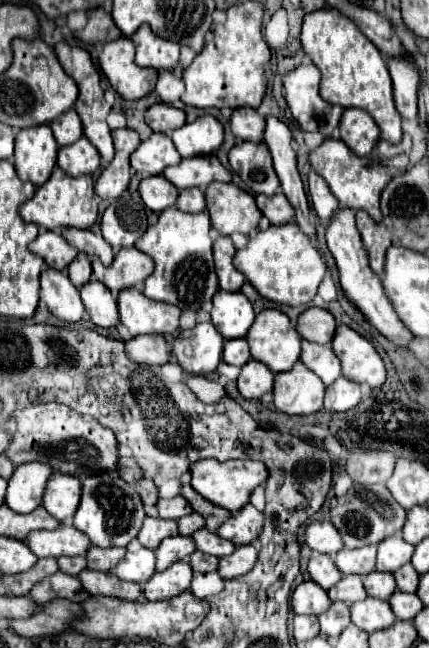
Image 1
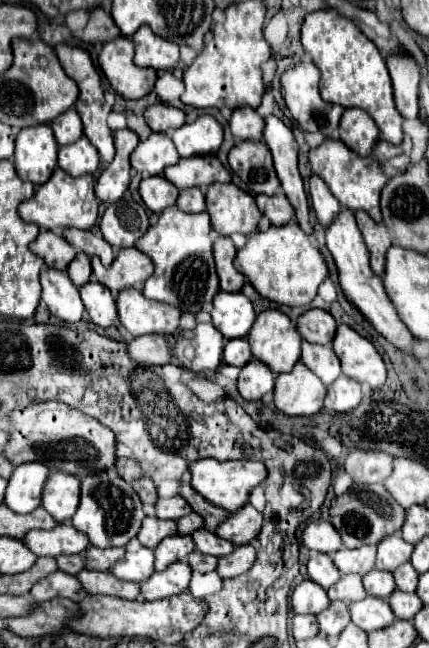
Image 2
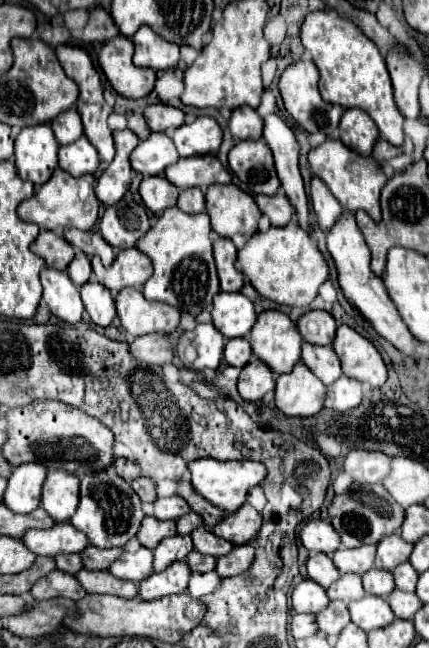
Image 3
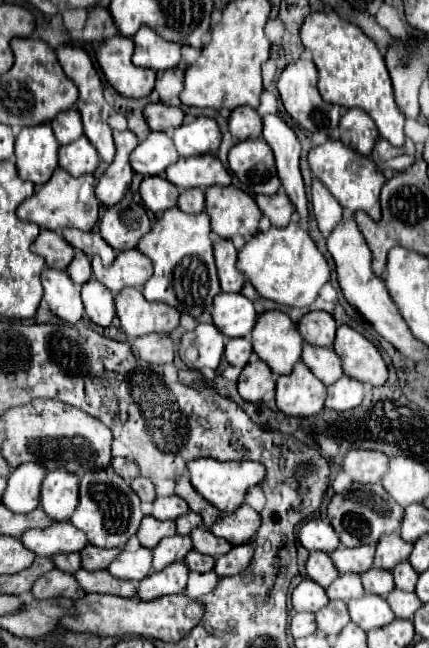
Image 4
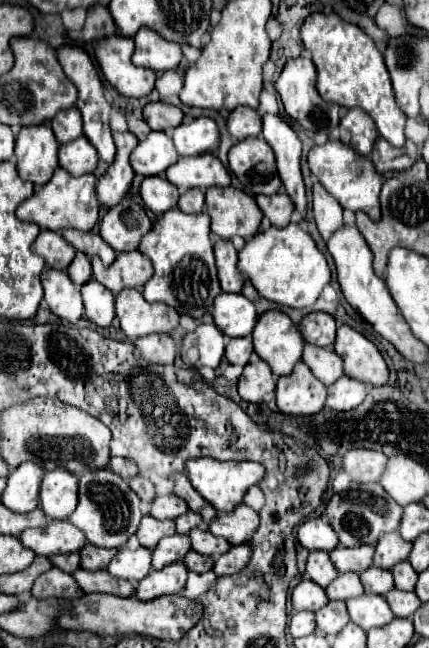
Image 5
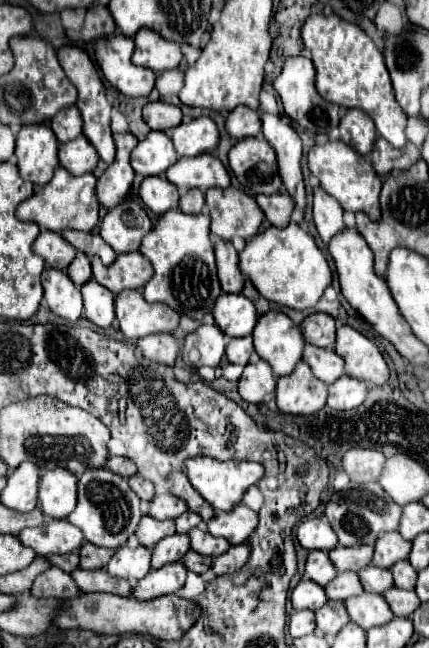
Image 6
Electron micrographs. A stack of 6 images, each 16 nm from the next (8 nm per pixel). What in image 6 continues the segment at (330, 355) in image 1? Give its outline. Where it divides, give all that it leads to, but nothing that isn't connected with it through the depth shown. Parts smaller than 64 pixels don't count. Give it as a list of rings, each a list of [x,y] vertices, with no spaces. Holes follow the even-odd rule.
[[[306,344],[304,360],[310,364],[316,378],[324,380],[326,384],[334,384],[340,376],[344,376],[344,360],[334,352],[334,348],[316,348]]]

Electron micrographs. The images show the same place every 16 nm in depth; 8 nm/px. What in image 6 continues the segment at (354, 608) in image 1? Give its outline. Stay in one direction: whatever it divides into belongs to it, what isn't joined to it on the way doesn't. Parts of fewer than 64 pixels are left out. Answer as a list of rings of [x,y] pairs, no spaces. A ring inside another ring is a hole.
[[[362,592],[360,596],[350,596],[350,600],[346,600],[344,604],[350,620],[354,620],[364,630],[392,620],[392,610],[388,608],[388,602],[380,594]]]

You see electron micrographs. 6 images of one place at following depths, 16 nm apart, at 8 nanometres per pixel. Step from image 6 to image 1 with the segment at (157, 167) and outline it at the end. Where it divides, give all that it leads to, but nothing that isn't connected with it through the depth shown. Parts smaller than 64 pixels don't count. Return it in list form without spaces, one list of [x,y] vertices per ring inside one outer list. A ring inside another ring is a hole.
[[[154,132],[148,140],[140,142],[140,146],[130,156],[132,168],[142,176],[162,174],[166,166],[172,166],[178,162],[180,162],[180,154],[176,152],[172,140],[160,132]]]

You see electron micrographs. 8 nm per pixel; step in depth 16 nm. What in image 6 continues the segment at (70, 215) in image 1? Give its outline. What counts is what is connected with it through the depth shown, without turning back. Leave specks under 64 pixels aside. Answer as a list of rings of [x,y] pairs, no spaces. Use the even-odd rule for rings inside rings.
[[[58,166],[54,178],[40,190],[36,190],[28,200],[24,200],[16,208],[16,216],[20,220],[36,222],[52,232],[62,232],[68,228],[76,228],[82,232],[92,232],[98,224],[98,200],[96,200],[96,178],[92,174],[74,176],[66,168]]]

